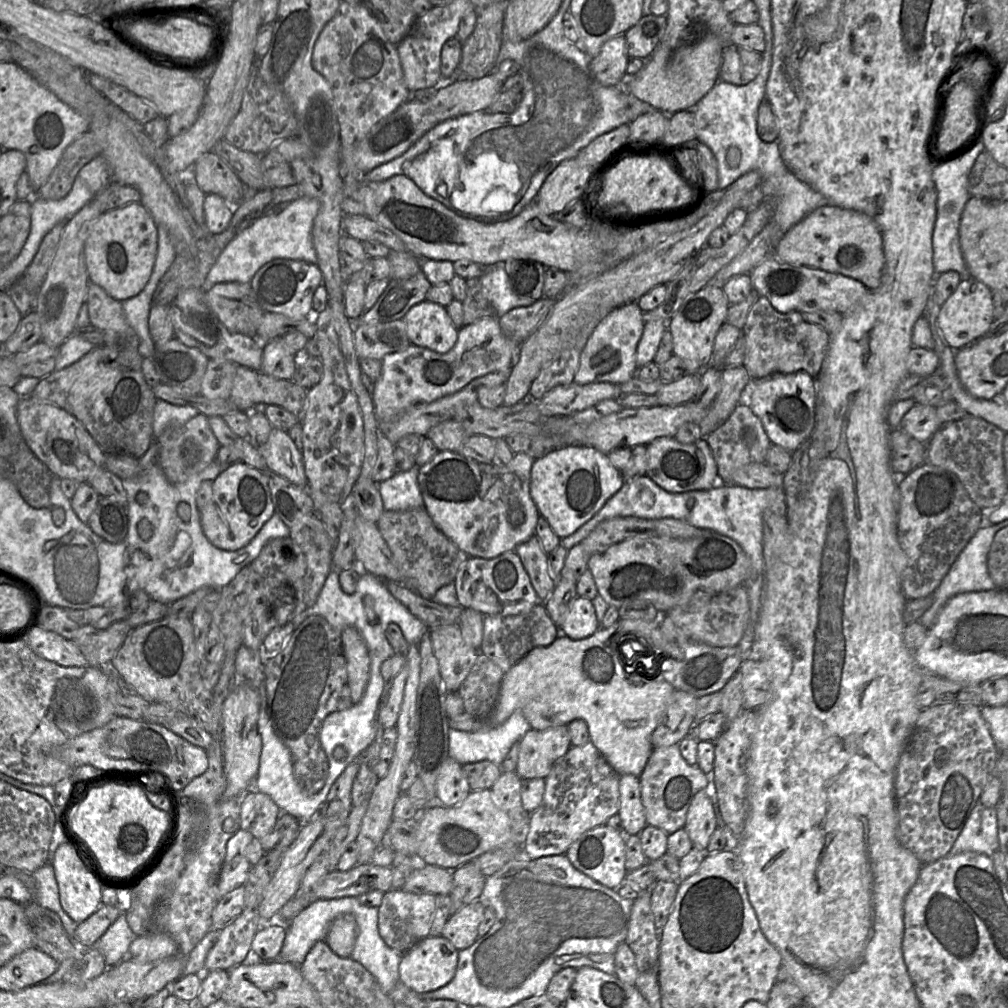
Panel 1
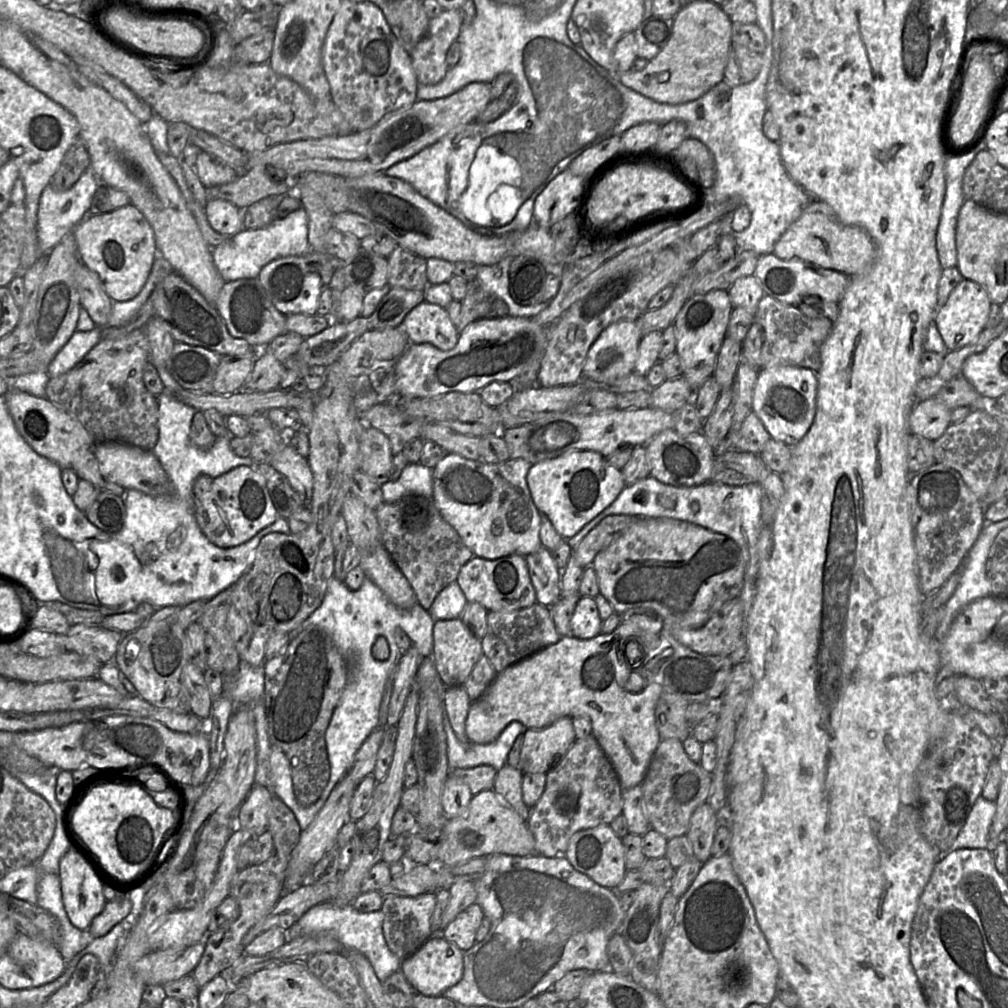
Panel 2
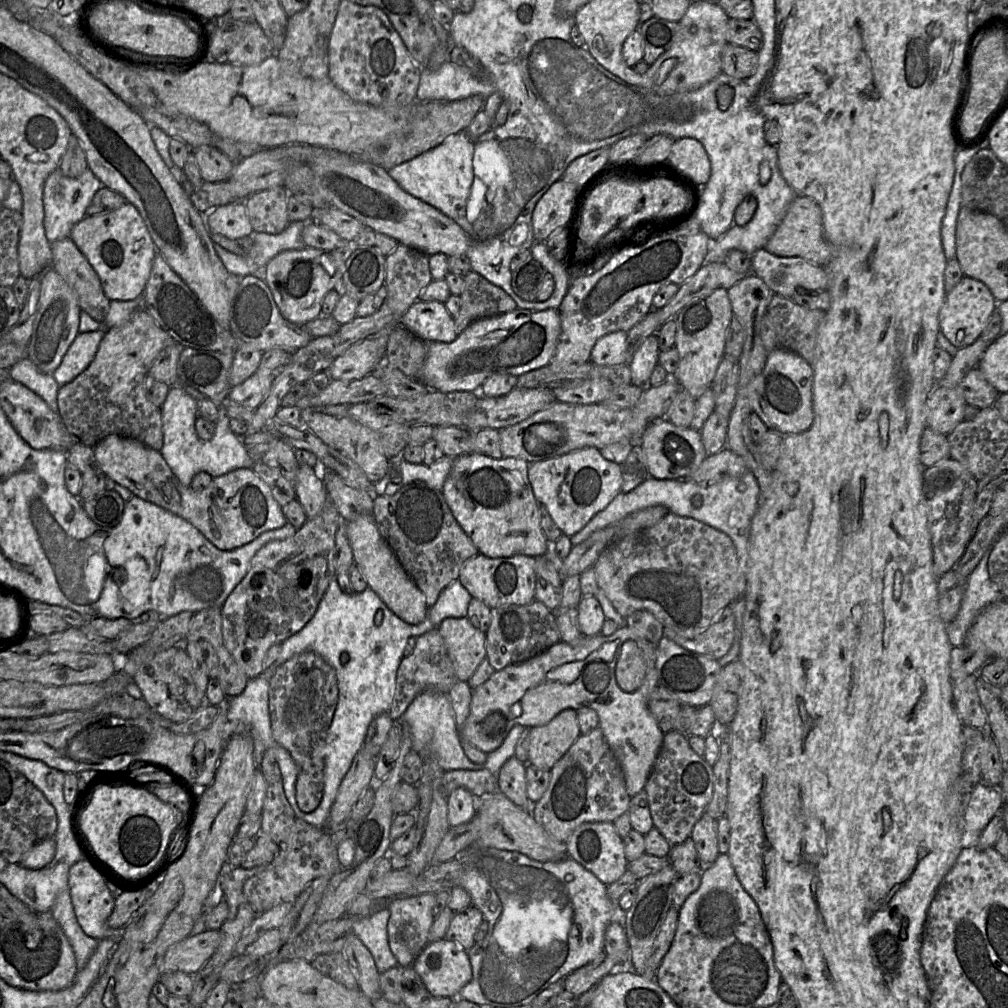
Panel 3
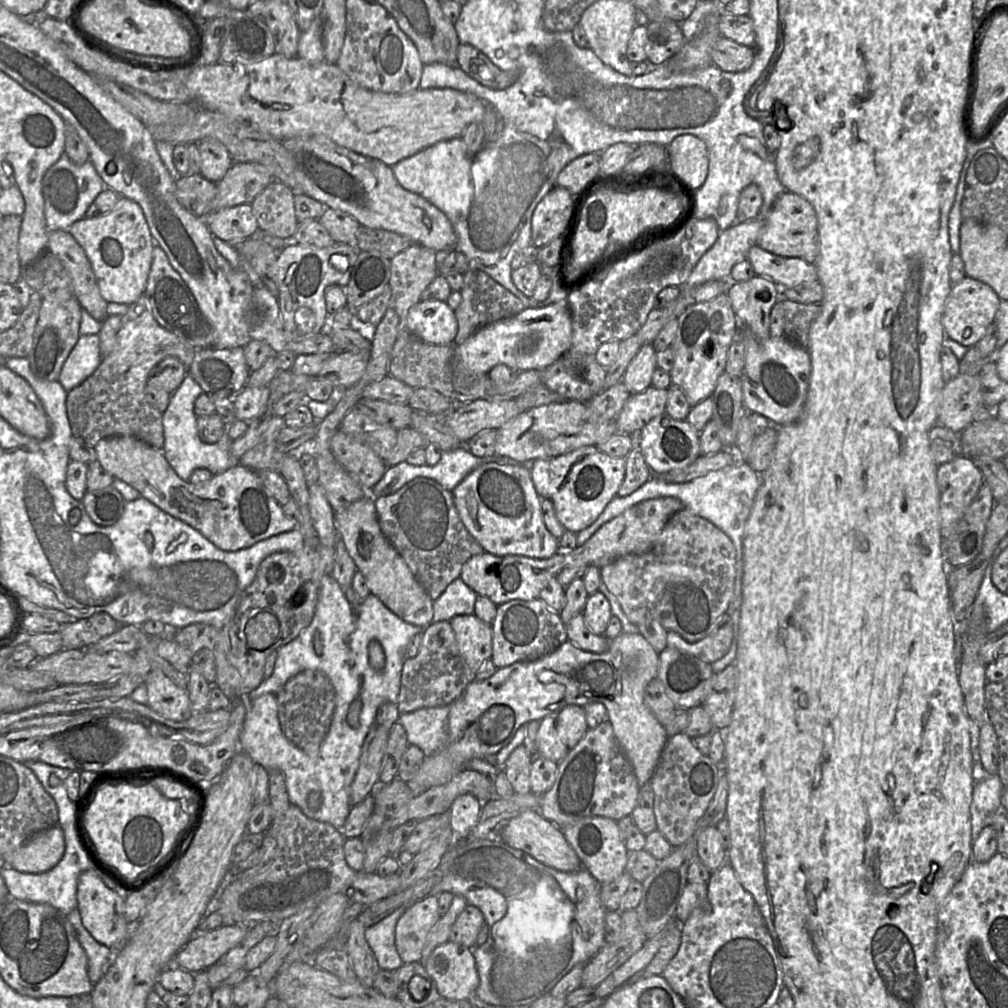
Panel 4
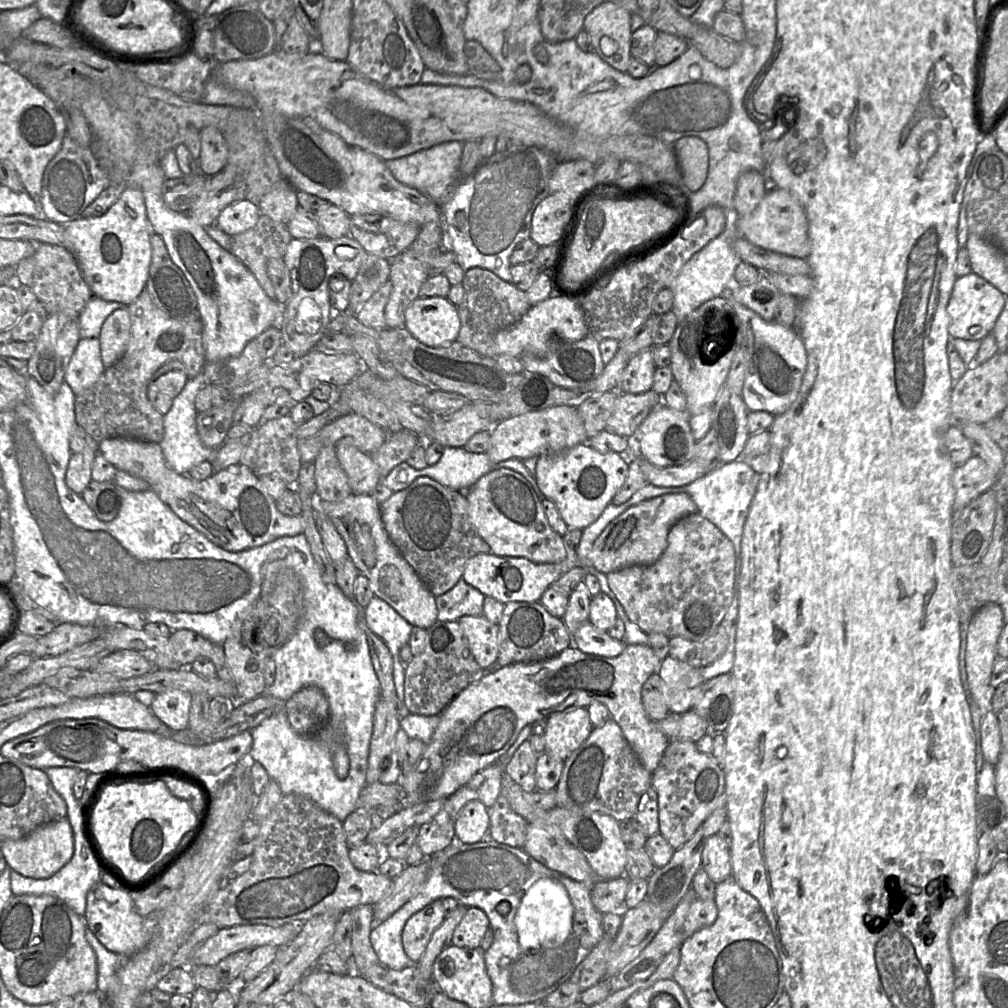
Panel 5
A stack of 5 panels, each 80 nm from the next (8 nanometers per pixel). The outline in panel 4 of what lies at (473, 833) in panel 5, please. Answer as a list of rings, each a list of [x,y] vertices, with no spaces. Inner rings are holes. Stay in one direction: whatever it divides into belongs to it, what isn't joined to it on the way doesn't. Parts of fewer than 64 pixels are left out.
[[[472,794],[458,796],[452,803],[450,825],[456,838],[467,839],[471,829],[477,824],[483,802]]]

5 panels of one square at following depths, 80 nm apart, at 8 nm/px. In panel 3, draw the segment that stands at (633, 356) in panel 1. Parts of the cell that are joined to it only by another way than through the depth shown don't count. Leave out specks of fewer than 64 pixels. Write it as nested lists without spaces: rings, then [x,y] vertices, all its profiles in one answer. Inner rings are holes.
[[[616,331],[598,339],[591,351],[590,361],[599,366],[628,364],[627,335],[628,332]]]

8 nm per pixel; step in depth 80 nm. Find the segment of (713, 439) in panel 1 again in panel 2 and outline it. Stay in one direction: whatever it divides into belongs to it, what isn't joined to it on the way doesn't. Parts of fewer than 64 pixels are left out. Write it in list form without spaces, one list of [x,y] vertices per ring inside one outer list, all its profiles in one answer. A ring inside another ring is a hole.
[[[752,410],[745,418],[738,432],[729,431],[727,437],[714,449],[715,455],[729,450],[760,454],[771,438],[762,421]]]

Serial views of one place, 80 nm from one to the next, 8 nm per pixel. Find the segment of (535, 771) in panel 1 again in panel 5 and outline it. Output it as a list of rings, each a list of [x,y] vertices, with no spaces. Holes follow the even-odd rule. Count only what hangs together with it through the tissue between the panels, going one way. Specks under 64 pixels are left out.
[[[576,707],[546,718],[545,751],[566,760],[594,729],[587,708]]]

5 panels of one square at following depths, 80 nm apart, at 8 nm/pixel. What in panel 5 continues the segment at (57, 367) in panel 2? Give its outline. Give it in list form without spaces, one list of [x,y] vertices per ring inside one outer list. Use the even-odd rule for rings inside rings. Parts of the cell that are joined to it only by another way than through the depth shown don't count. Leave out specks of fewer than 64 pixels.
[[[80,338],[69,361],[64,381],[77,396],[94,385],[105,368],[98,338]]]

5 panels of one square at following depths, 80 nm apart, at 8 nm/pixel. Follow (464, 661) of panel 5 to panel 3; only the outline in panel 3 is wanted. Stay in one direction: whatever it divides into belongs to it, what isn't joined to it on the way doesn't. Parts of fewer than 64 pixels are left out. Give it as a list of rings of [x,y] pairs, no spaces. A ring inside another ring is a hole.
[[[435,627],[418,637],[412,654],[401,660],[397,670],[395,694],[387,713],[393,721],[401,719],[408,706],[420,693],[433,690],[448,694],[458,682],[459,680],[448,656],[444,640],[438,628]]]

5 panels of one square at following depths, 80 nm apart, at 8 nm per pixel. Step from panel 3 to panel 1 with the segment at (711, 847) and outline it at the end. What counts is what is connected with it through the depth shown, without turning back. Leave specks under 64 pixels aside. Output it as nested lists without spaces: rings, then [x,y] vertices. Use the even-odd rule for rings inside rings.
[[[699,791],[693,798],[685,823],[693,847],[706,851],[712,834],[717,829],[715,808],[709,791]]]

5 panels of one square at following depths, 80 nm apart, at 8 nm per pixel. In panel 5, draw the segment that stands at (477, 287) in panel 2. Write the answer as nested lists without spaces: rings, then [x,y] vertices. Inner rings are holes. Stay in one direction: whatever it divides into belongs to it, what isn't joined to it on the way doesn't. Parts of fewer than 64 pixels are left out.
[[[474,267],[466,270],[462,286],[464,298],[457,307],[461,328],[456,342],[481,356],[495,358],[493,341],[496,334],[517,323],[532,305],[526,292],[485,268]]]

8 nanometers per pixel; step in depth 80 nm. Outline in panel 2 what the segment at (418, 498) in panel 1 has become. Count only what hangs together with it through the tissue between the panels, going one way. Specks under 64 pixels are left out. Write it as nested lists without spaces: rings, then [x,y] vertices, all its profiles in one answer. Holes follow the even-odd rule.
[[[409,463],[398,480],[389,480],[380,485],[383,501],[393,503],[411,493],[432,497],[432,473],[433,469],[430,467],[420,463]]]

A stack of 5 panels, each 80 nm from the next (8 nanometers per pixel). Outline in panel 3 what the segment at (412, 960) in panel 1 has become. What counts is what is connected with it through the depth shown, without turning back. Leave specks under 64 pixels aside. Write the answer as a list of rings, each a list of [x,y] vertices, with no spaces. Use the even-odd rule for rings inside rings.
[[[446,939],[429,942],[412,967],[428,991],[437,997],[455,998],[472,979],[468,952]]]

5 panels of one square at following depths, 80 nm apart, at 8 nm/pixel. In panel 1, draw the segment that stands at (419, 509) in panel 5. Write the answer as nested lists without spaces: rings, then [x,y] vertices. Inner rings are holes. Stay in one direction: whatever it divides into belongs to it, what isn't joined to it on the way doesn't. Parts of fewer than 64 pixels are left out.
[[[424,507],[404,511],[384,510],[377,525],[400,574],[424,599],[433,599],[442,586],[454,582],[458,569],[469,558],[435,525]]]

